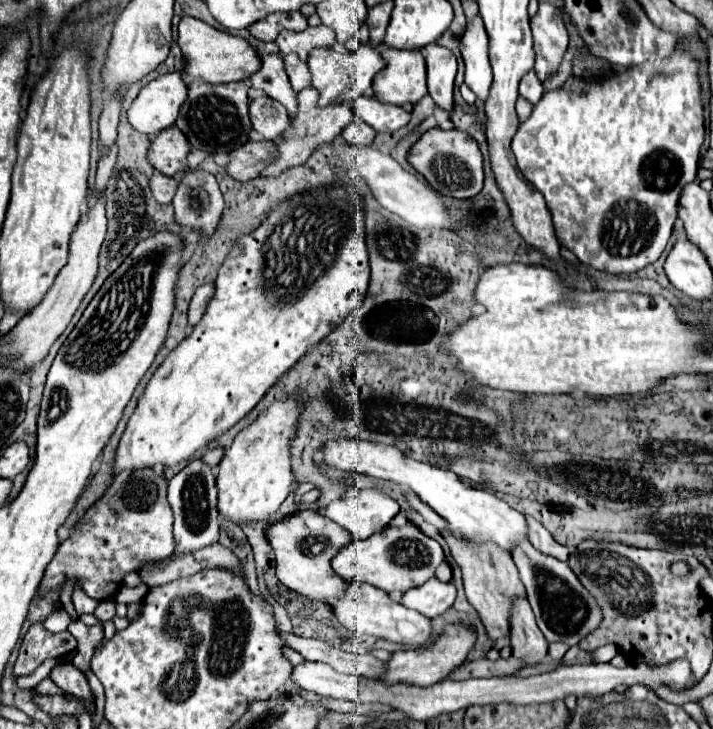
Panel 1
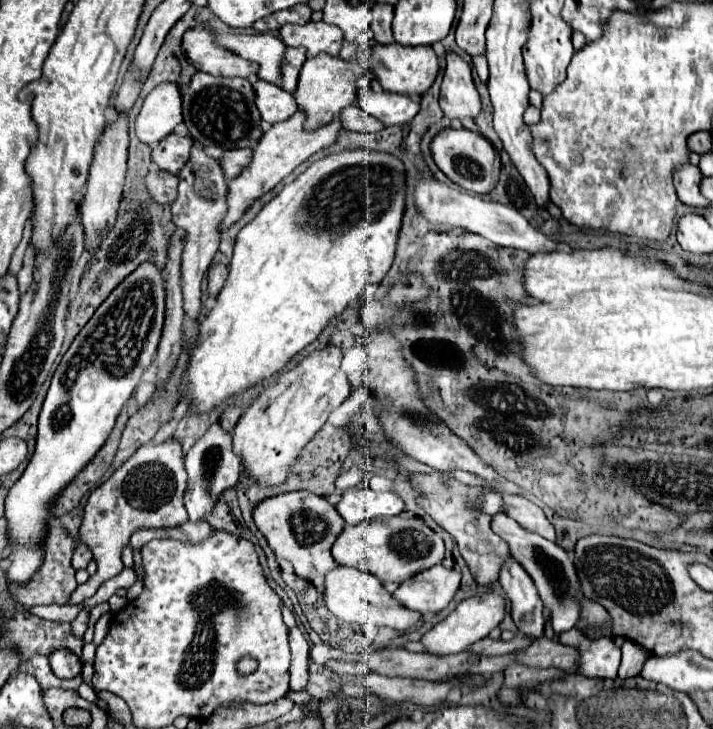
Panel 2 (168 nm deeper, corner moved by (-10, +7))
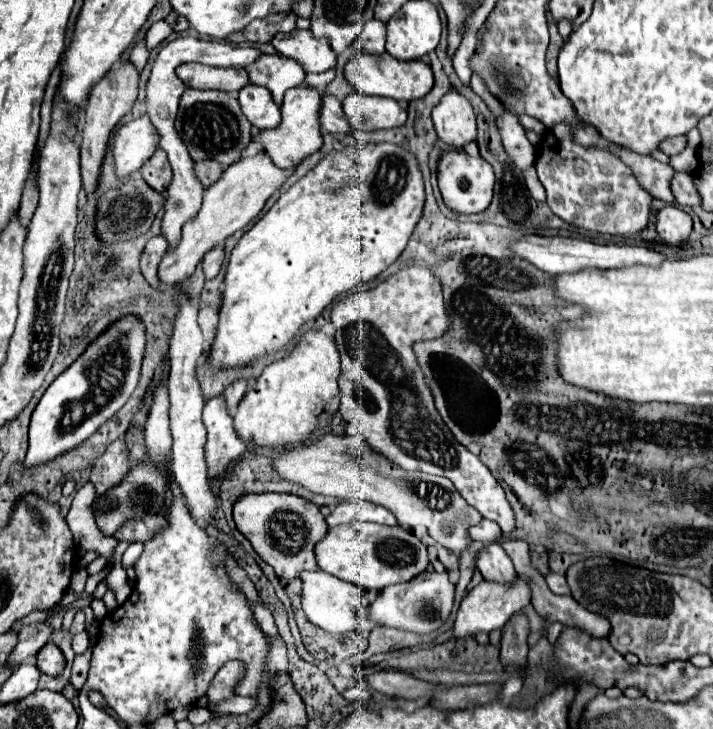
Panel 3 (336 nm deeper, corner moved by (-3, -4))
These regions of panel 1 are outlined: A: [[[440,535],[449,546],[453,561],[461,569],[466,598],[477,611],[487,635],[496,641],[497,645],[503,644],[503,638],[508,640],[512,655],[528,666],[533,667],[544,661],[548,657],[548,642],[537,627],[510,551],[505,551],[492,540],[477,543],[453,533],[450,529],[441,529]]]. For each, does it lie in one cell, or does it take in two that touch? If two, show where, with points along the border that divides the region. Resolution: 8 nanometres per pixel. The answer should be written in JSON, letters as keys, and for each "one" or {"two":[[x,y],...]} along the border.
{"A":{"two":[[525,597],[519,595],[511,602],[508,619],[508,640]]}}

